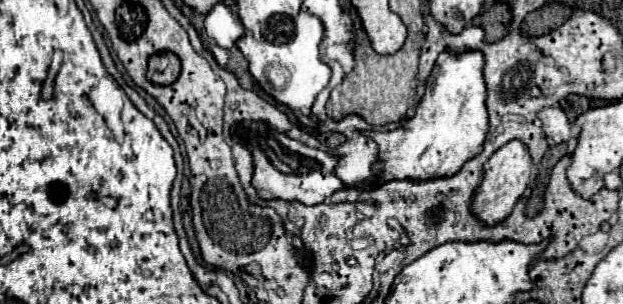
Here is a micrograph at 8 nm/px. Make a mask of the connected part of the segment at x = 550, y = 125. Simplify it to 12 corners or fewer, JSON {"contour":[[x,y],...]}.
{"contour":[[543,108],[539,120],[553,144],[571,138],[571,122],[557,108]]}

